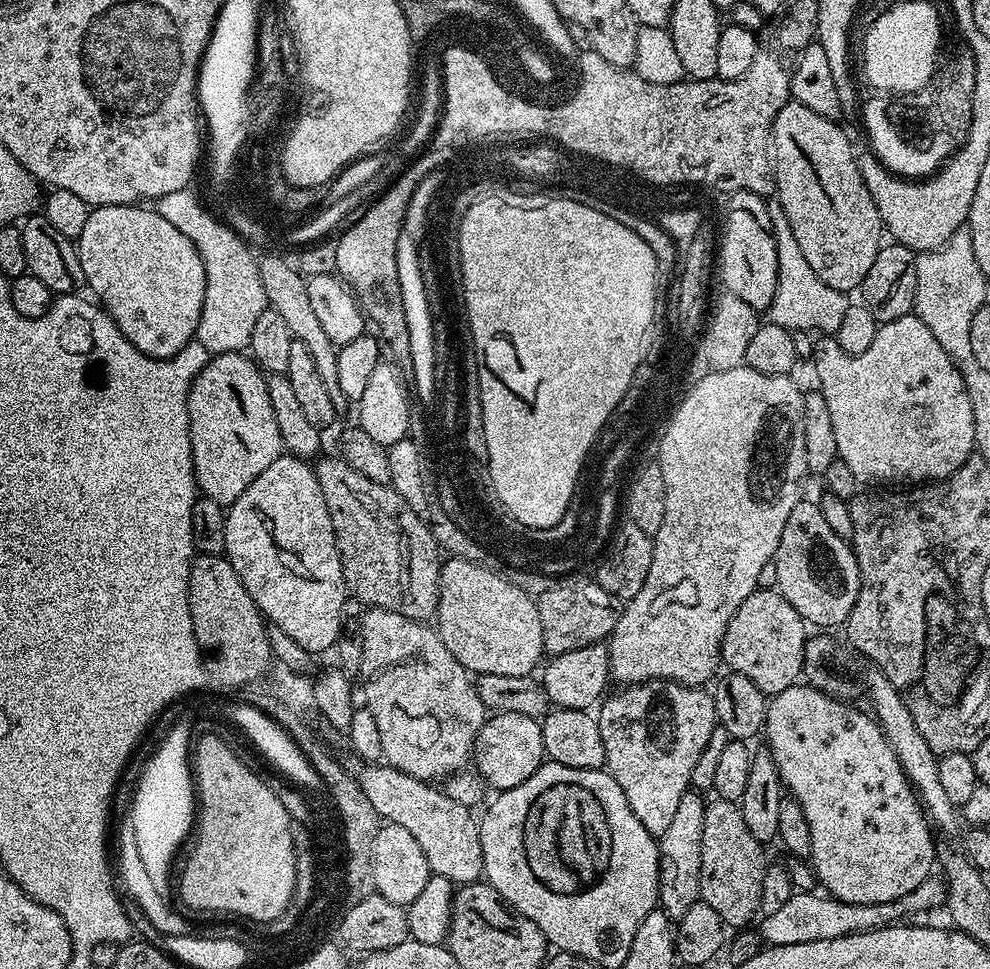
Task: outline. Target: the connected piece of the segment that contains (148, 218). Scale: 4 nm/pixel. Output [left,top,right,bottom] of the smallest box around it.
[78,204,207,360]

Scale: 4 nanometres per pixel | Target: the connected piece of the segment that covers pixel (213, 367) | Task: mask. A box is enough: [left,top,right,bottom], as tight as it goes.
[188,351,285,505]

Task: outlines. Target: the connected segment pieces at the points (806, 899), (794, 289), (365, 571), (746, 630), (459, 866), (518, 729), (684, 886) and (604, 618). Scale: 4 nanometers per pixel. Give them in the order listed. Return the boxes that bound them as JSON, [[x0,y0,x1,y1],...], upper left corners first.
[[759,874,948,945],[767,198,849,334],[314,457,442,622],[720,588,806,697],[358,762,484,886],[471,712,546,790],[657,790,705,920],[536,574,618,657]]

